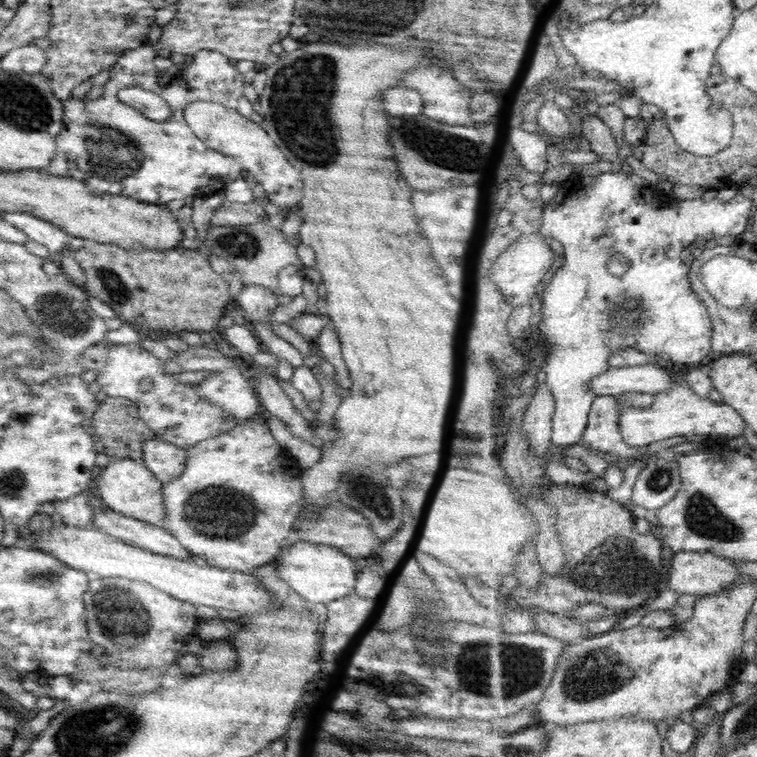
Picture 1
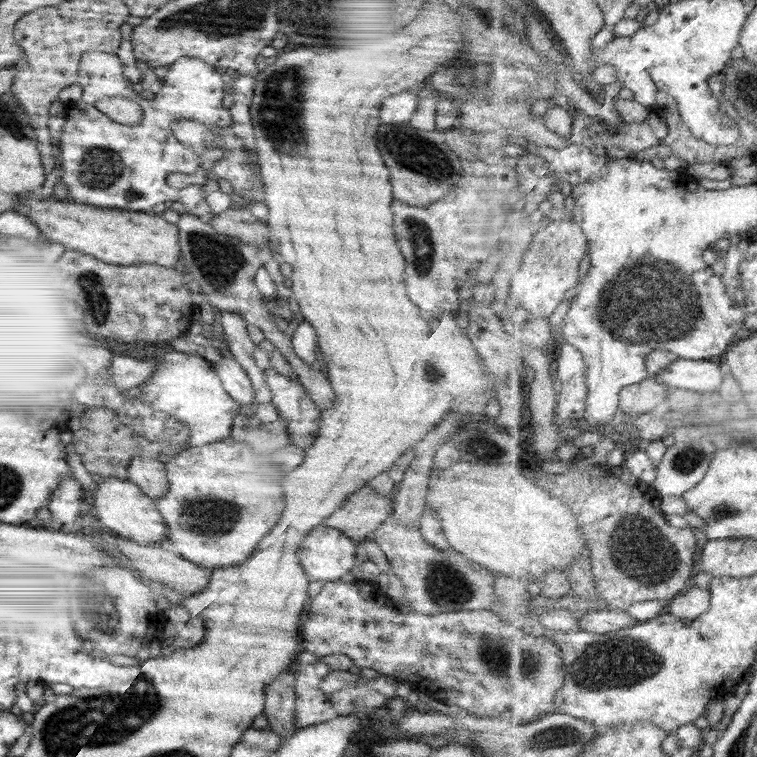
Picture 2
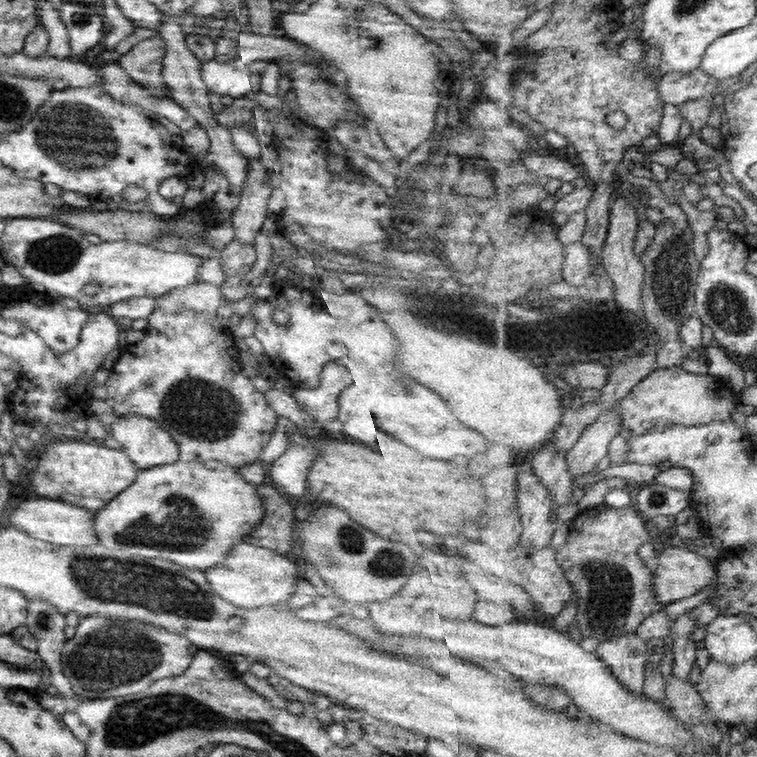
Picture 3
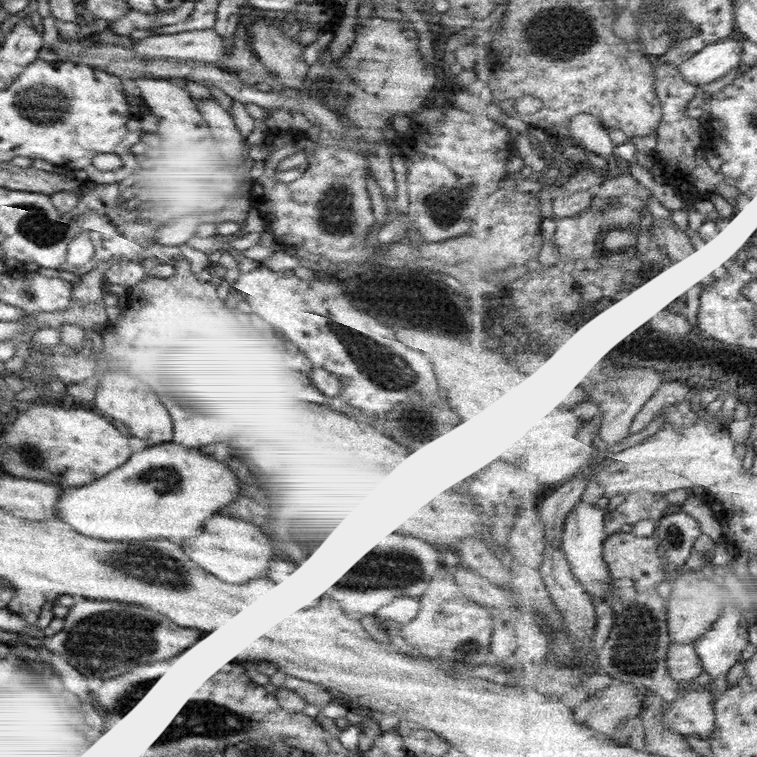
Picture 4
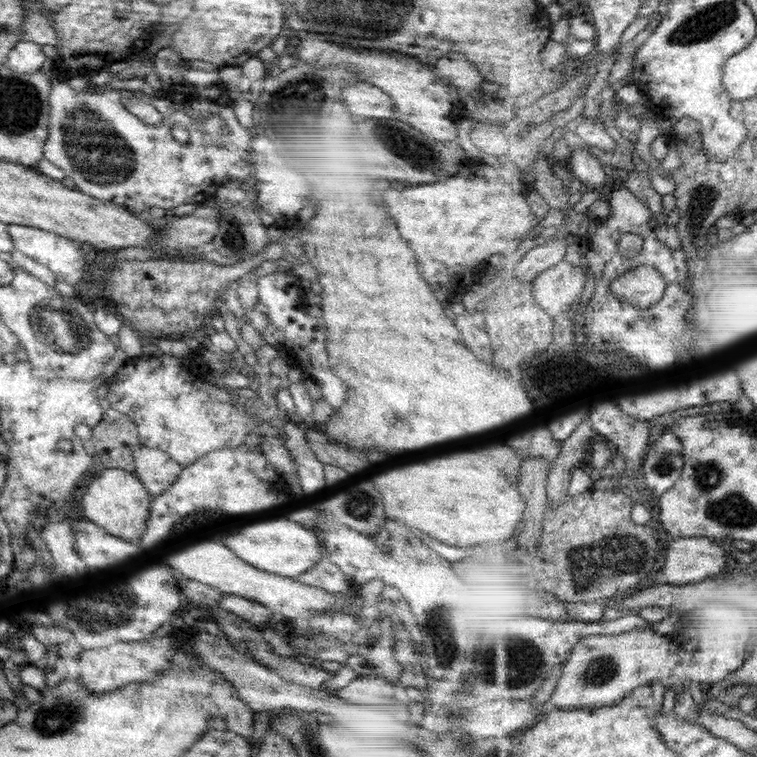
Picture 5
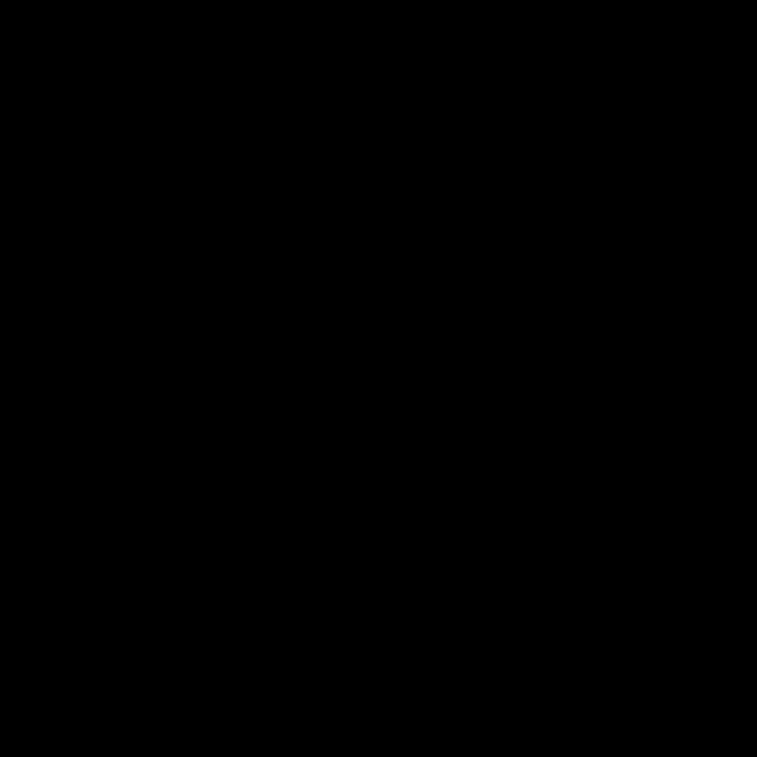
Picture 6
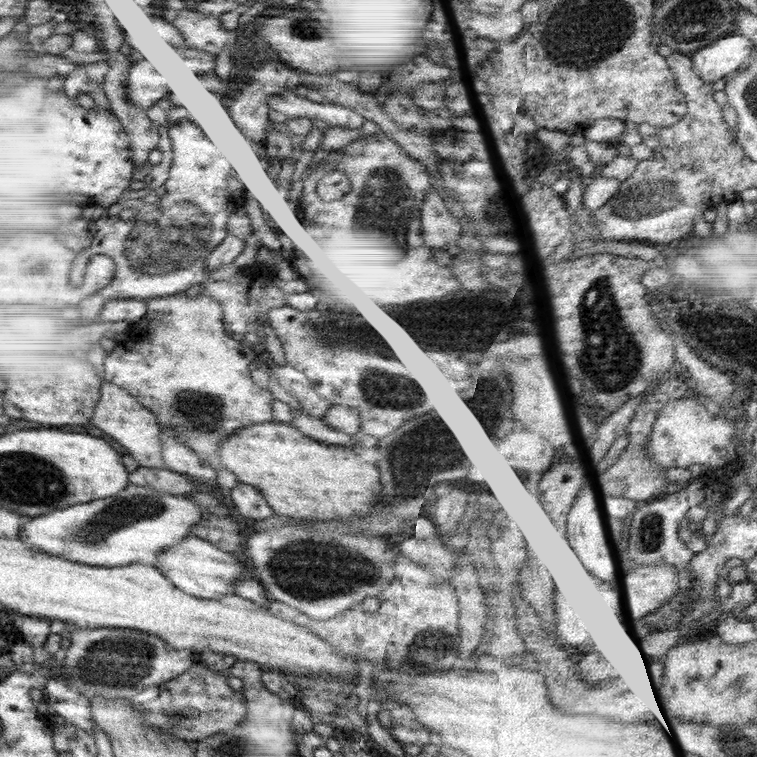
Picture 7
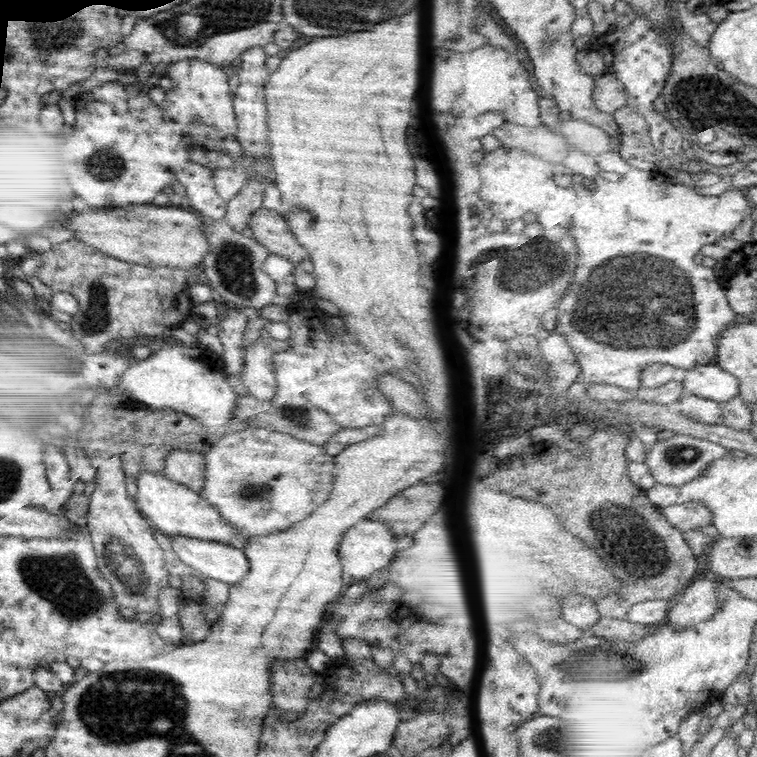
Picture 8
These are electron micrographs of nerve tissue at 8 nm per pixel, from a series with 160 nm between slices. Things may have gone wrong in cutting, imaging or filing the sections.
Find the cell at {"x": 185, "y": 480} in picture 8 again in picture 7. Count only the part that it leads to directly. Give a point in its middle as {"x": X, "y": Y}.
{"x": 132, "y": 429}

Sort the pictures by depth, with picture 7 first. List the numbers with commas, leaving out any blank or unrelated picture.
7, 4, 3, 5, 1, 2, 8

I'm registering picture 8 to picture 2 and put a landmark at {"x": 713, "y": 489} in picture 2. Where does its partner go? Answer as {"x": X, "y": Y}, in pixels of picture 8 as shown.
{"x": 708, "y": 494}

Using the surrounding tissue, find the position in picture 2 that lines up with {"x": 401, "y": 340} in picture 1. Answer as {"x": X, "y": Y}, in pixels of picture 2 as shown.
{"x": 371, "y": 345}

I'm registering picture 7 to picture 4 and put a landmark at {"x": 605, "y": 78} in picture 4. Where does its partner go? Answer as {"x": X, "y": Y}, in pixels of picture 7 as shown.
{"x": 628, "y": 72}

